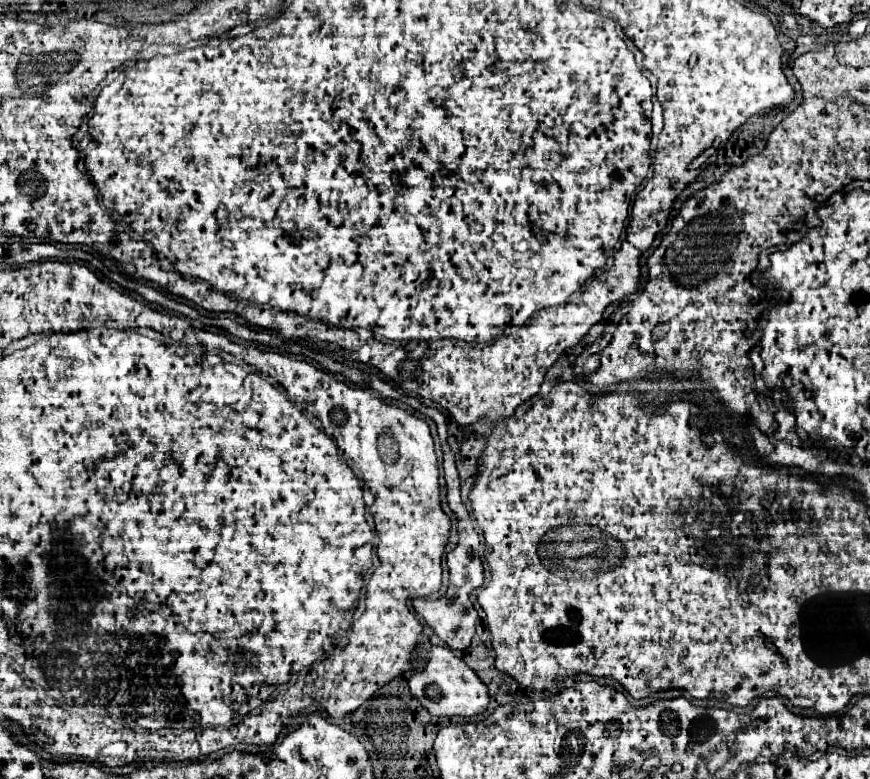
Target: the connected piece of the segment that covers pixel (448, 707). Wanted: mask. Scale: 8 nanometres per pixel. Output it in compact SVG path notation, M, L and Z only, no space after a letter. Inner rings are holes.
M434 645L430 647L428 653L430 653L430 661L426 661L426 667L408 679L408 687L412 695L420 701L420 705L426 707L432 715L472 717L486 711L490 695L486 685L478 679L478 675L448 647Z

